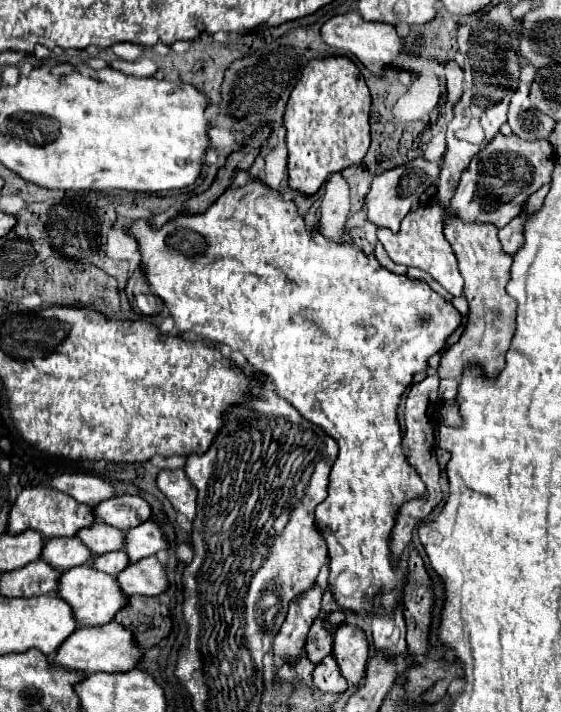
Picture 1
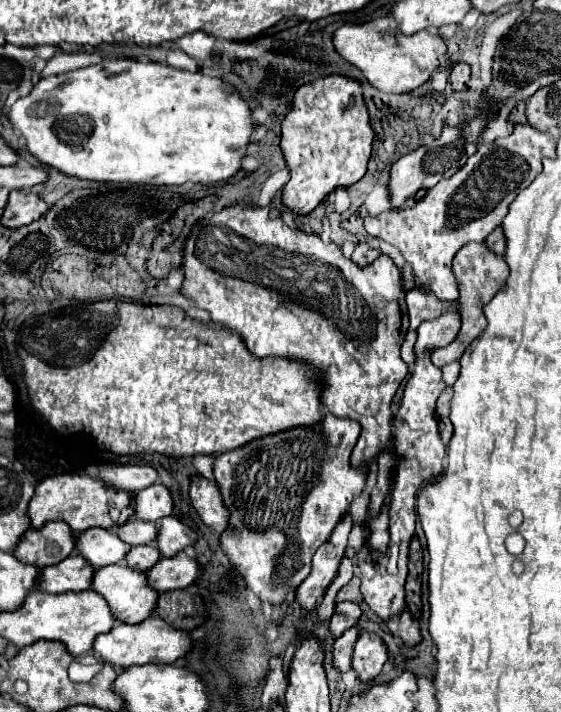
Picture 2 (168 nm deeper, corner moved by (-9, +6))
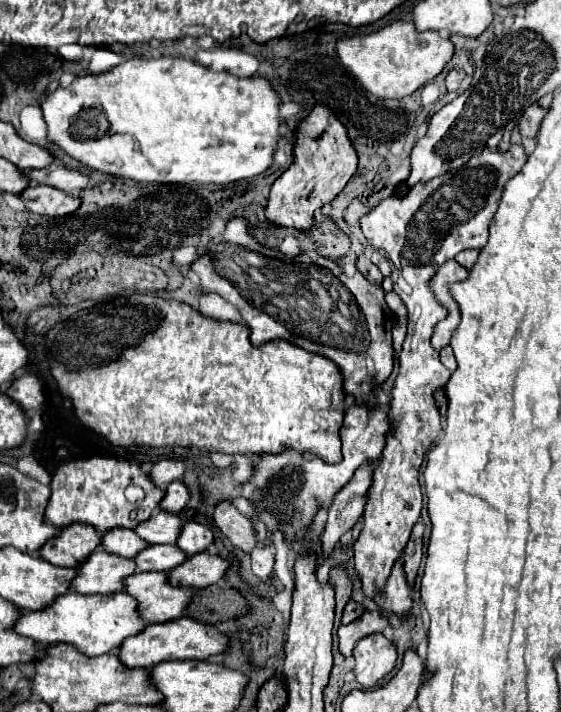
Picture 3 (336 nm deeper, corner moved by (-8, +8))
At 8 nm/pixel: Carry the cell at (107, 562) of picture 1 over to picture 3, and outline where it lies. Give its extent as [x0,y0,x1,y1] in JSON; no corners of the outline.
[136,545,186,571]

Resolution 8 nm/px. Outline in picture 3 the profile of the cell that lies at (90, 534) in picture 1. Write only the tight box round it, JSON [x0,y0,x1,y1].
[134,509,182,543]

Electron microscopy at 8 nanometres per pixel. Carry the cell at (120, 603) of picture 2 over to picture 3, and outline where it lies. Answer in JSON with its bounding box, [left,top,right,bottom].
[124,573,194,623]

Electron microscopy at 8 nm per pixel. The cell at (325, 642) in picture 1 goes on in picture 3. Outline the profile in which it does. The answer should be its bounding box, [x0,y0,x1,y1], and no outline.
[342,601,364,623]

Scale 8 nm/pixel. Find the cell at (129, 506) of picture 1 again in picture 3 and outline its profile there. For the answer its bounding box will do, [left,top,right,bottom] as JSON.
[160,481,190,513]

